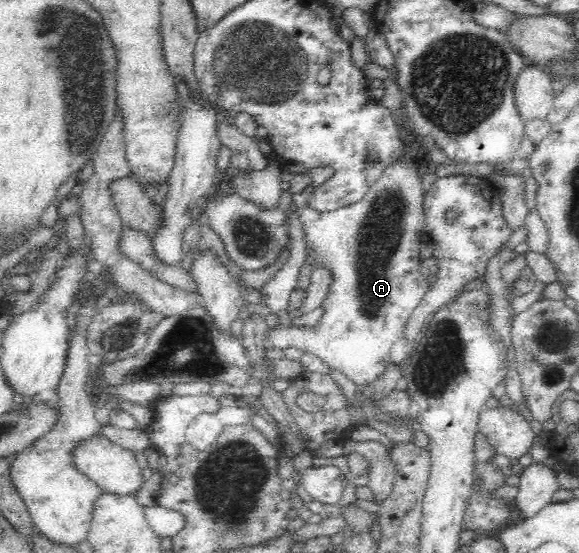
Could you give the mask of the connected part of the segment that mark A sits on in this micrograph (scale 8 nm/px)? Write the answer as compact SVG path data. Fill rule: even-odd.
M398 156L380 172L372 187L363 199L344 205L334 211L316 211L308 204L308 195L315 189L314 184L304 186L302 191L292 193L292 202L297 206L302 226L304 226L306 245L312 247L314 260L312 267L326 264L334 270L334 283L330 285L322 318L314 328L298 327L281 329L276 325L268 331L268 345L279 349L297 348L303 353L314 353L328 367L336 369L358 387L370 383L390 361L393 346L404 336L406 323L418 307L430 282L420 272L420 237L425 235L426 211L423 207L424 189L418 169L418 161L402 159Z

